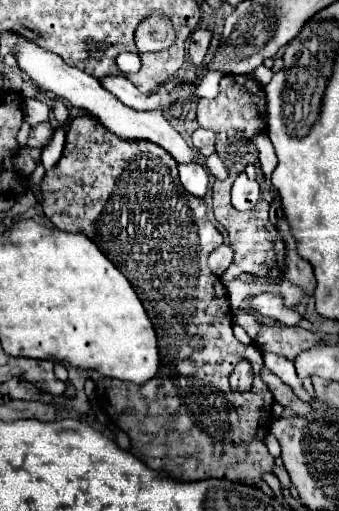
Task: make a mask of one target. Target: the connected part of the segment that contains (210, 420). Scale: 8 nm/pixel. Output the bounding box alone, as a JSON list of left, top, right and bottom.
[40,115,274,485]

